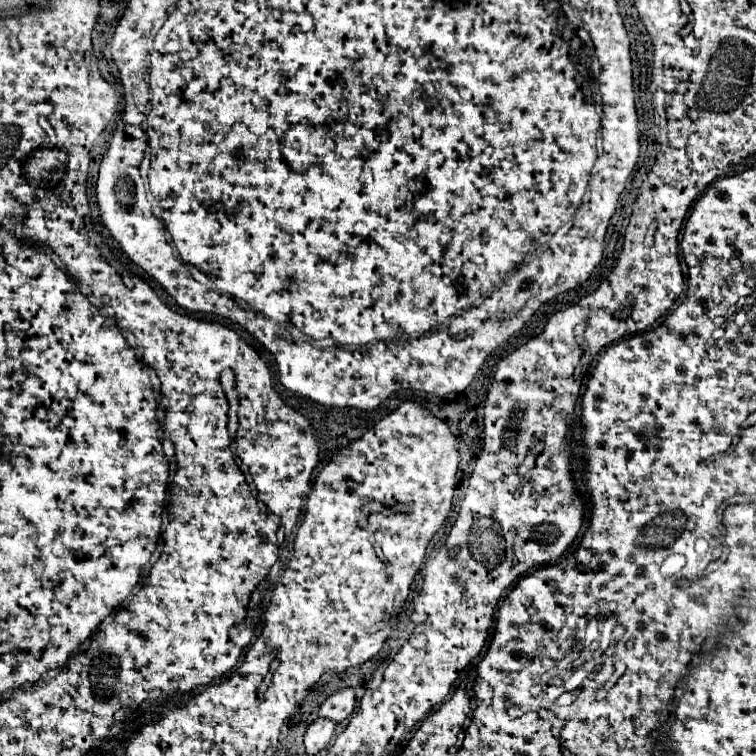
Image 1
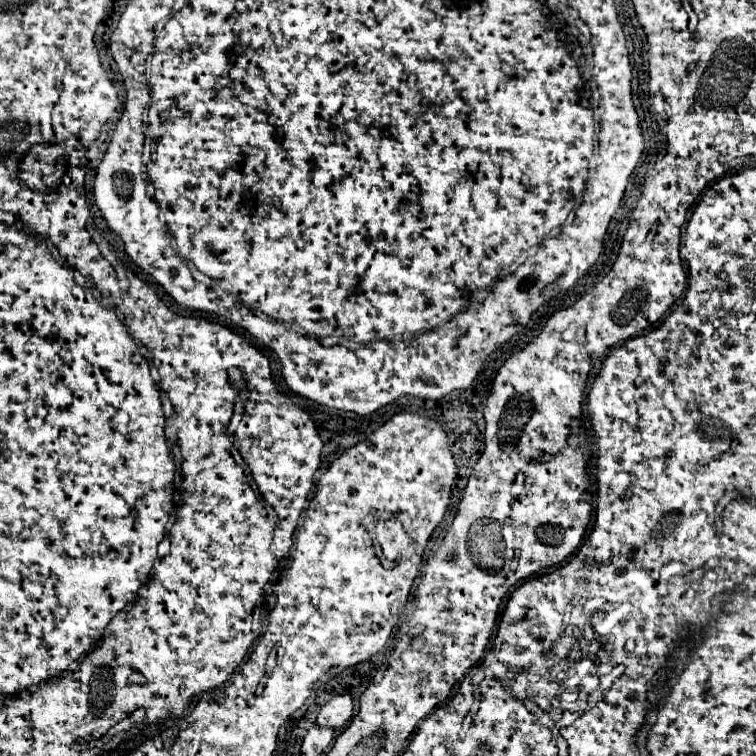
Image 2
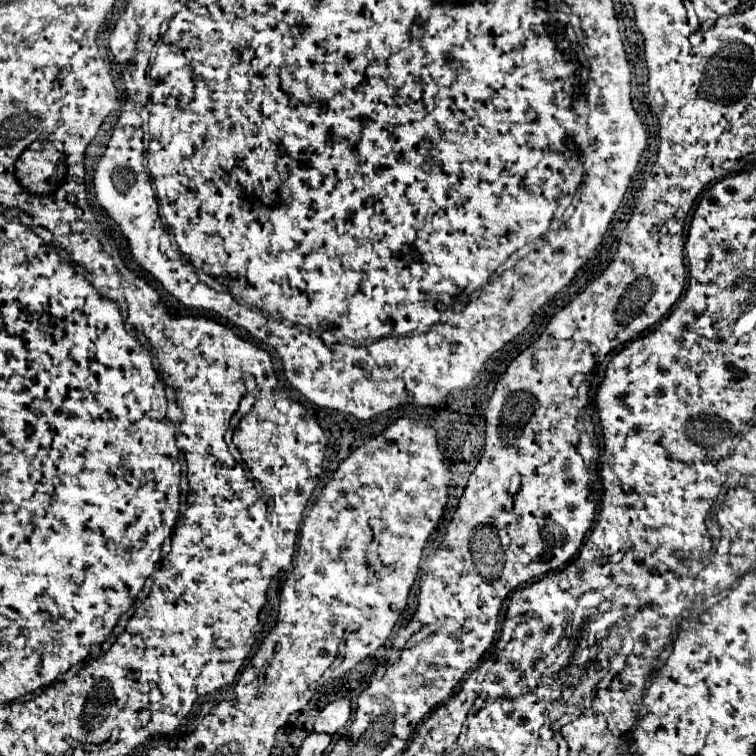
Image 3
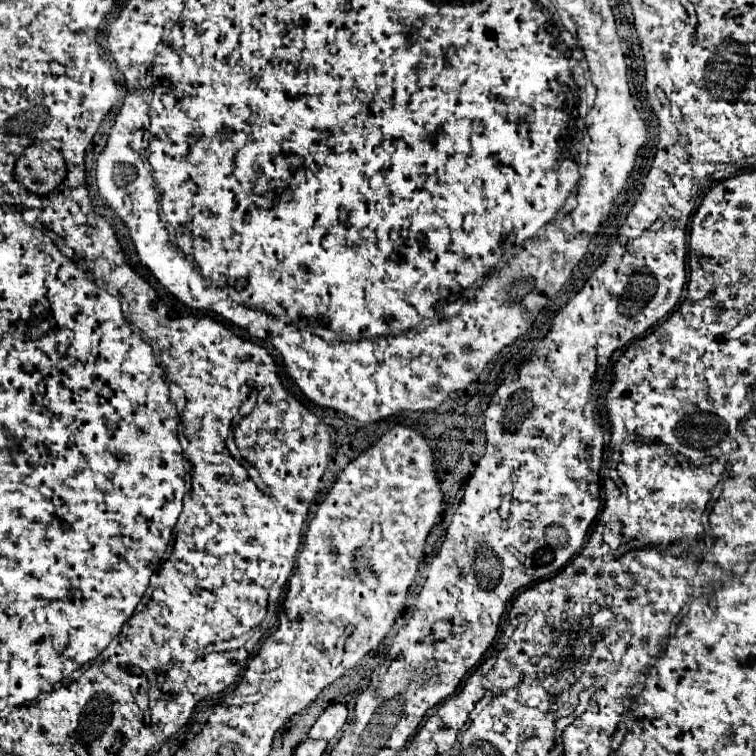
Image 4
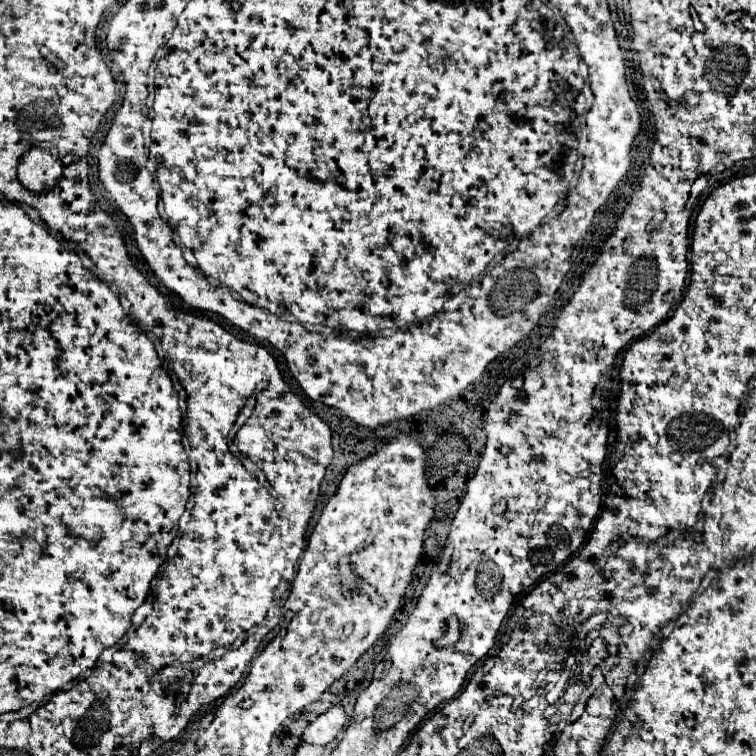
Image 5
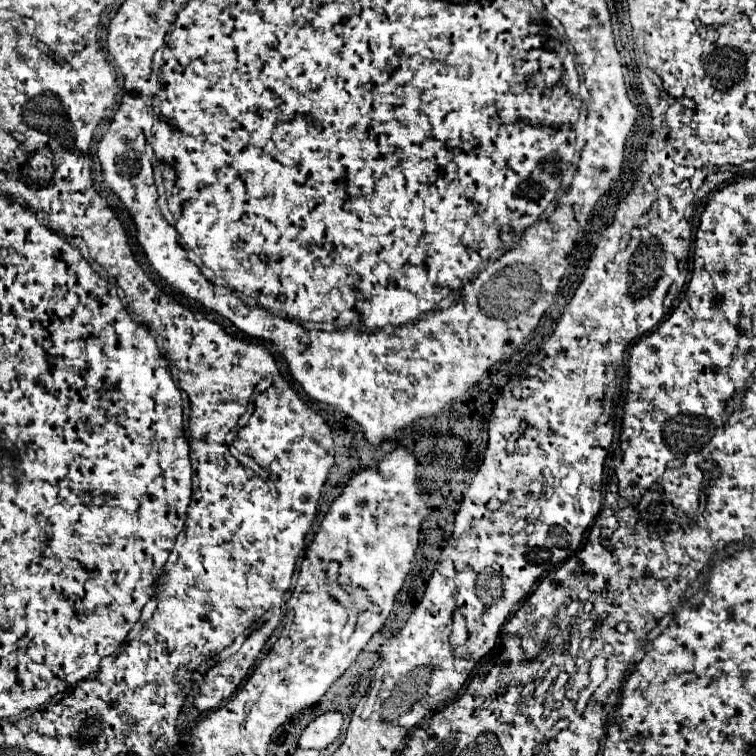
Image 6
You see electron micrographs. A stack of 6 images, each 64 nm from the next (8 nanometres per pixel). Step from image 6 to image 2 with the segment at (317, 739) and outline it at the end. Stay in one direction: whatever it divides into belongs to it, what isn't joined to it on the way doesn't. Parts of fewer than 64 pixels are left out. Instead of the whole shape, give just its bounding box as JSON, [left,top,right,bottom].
[316,694,354,728]

